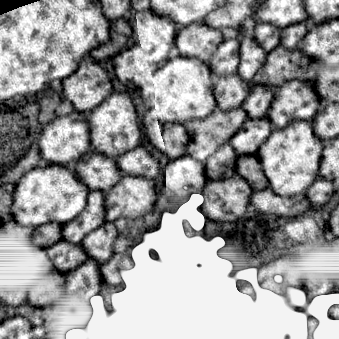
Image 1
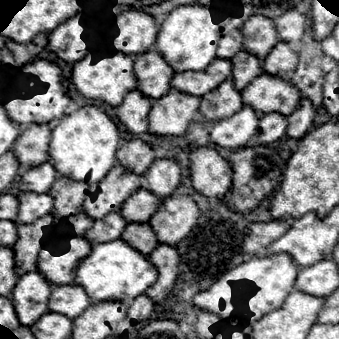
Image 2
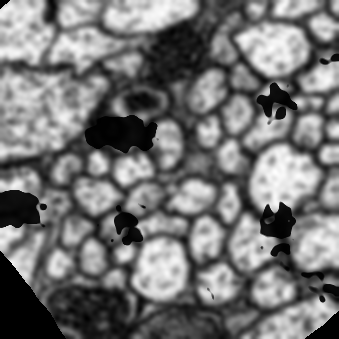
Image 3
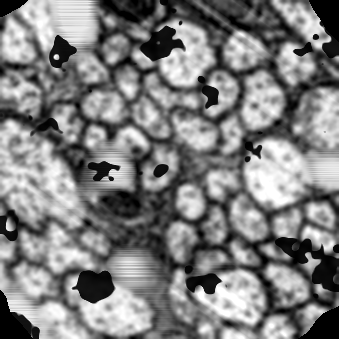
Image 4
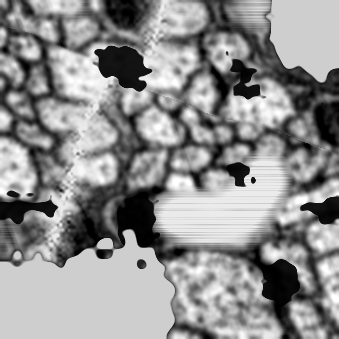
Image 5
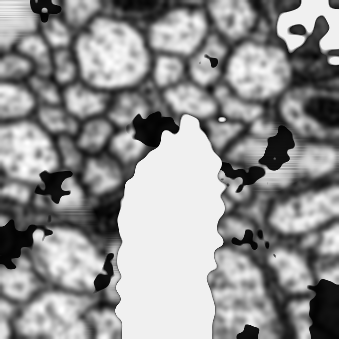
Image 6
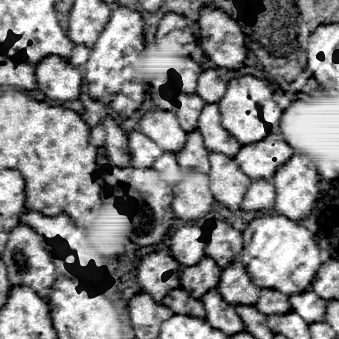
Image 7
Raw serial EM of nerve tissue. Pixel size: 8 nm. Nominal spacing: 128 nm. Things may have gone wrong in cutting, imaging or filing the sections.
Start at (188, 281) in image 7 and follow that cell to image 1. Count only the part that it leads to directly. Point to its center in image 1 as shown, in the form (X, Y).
(220, 166)

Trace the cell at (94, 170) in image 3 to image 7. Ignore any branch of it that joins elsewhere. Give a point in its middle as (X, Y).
(143, 152)

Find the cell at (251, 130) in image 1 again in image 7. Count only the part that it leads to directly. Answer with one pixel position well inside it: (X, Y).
(224, 318)

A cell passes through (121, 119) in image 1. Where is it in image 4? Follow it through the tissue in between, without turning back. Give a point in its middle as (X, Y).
(264, 99)

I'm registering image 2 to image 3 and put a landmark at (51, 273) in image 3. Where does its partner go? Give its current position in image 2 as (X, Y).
(285, 22)

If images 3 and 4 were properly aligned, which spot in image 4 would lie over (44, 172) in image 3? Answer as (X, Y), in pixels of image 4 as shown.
(34, 105)

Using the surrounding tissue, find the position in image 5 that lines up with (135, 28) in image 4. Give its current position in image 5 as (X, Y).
(316, 137)

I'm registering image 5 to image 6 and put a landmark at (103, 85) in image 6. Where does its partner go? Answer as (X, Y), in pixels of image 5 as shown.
(65, 94)

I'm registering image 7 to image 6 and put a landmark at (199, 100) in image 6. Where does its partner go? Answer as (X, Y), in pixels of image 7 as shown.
(220, 158)

